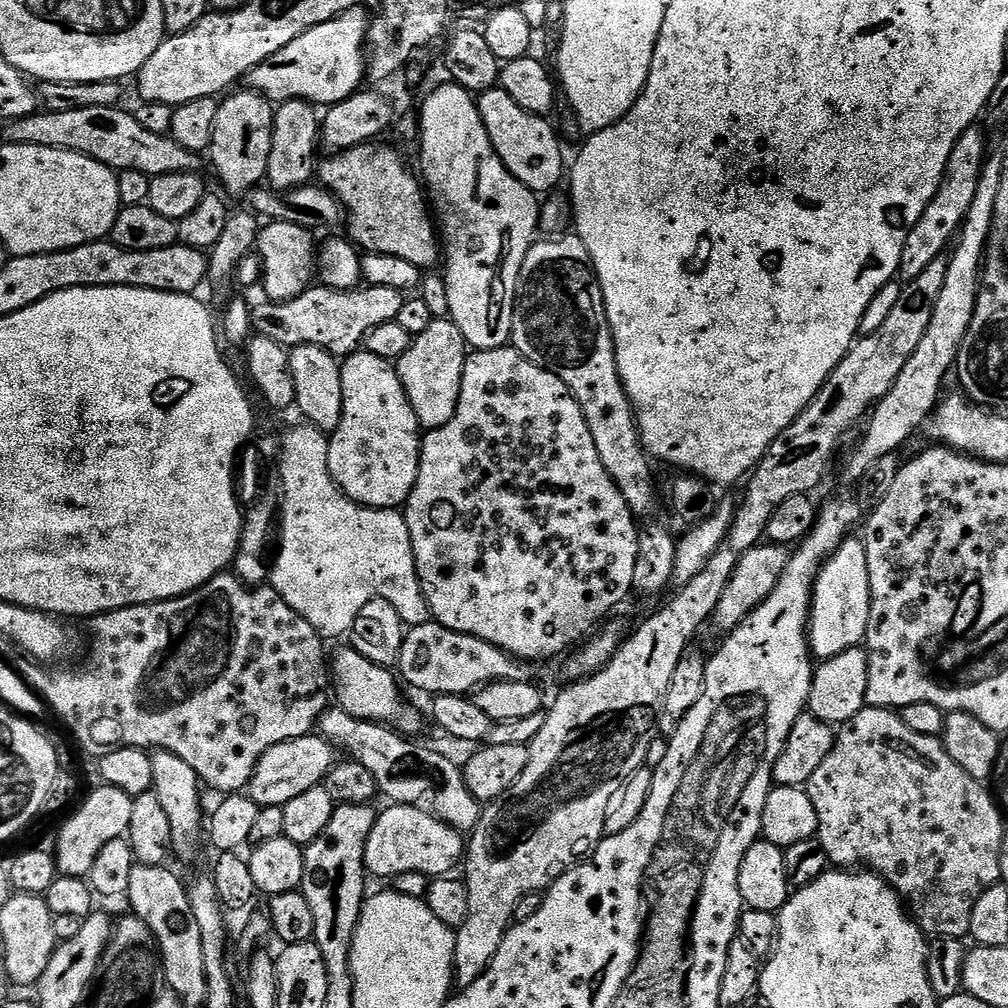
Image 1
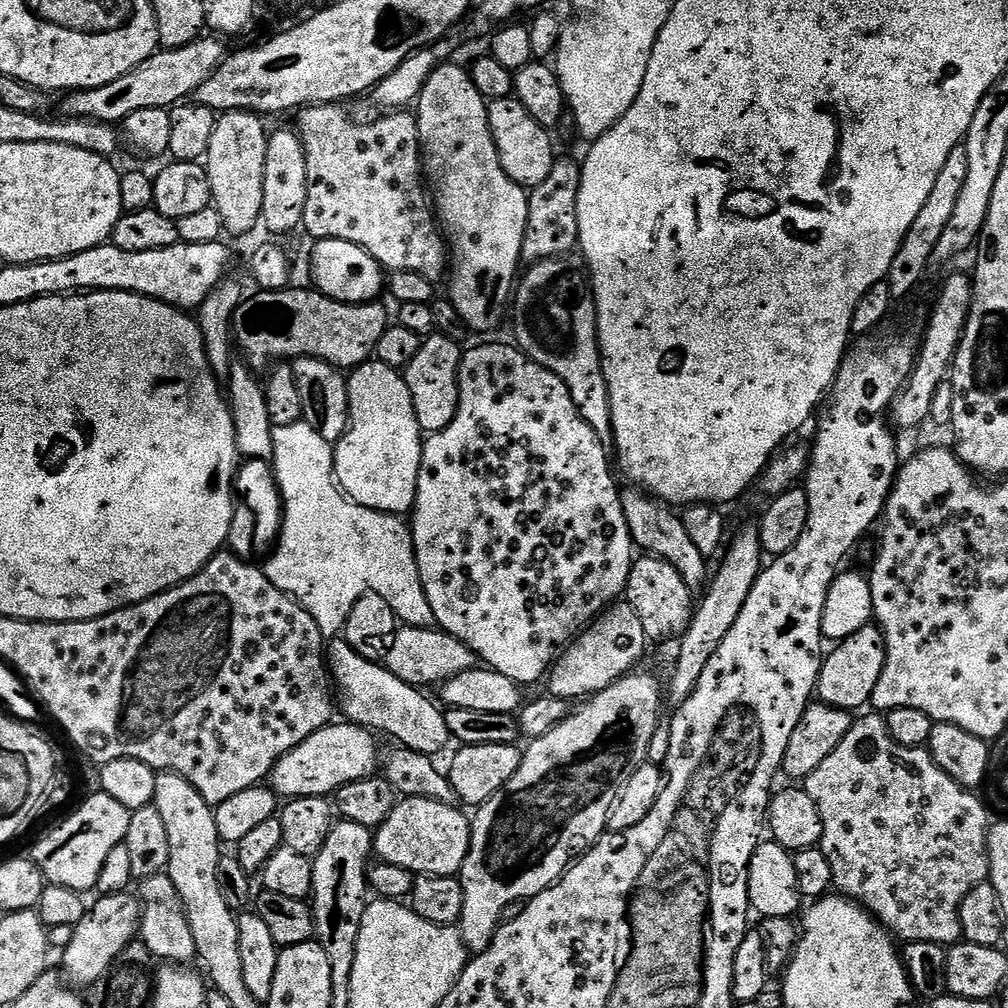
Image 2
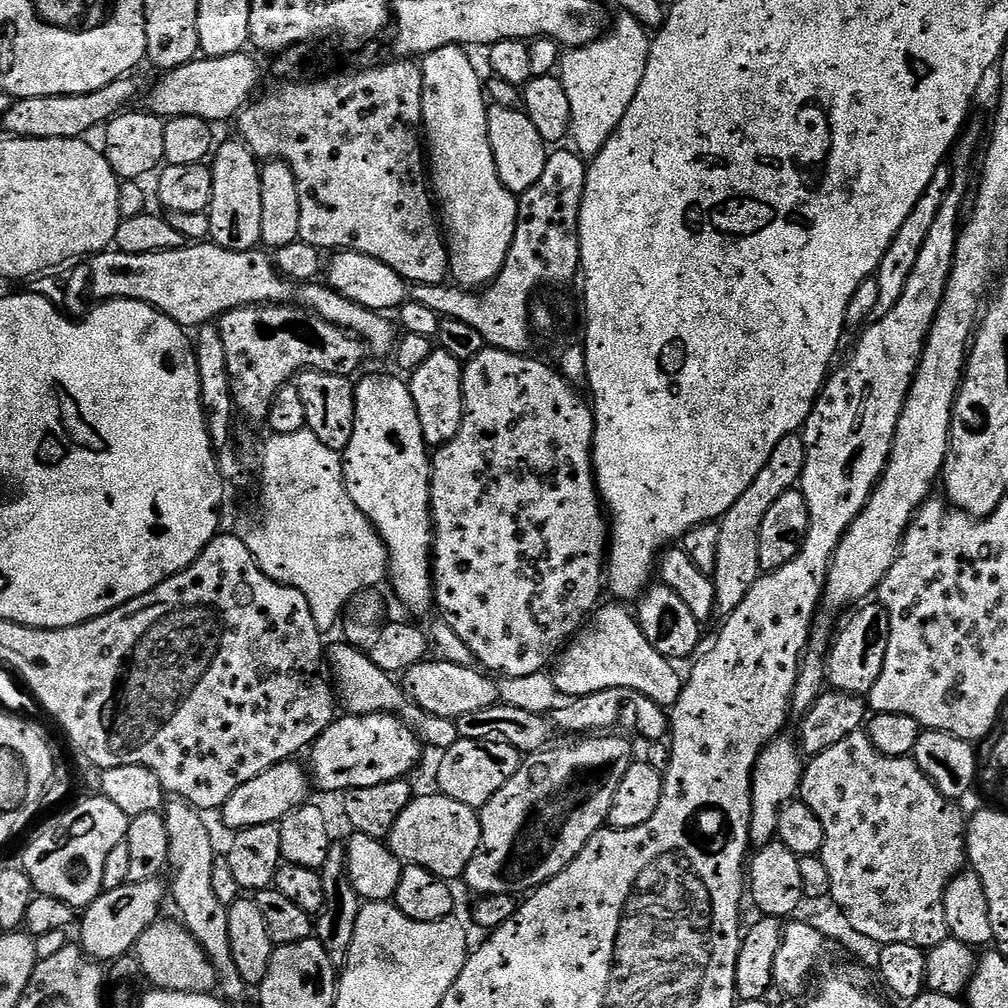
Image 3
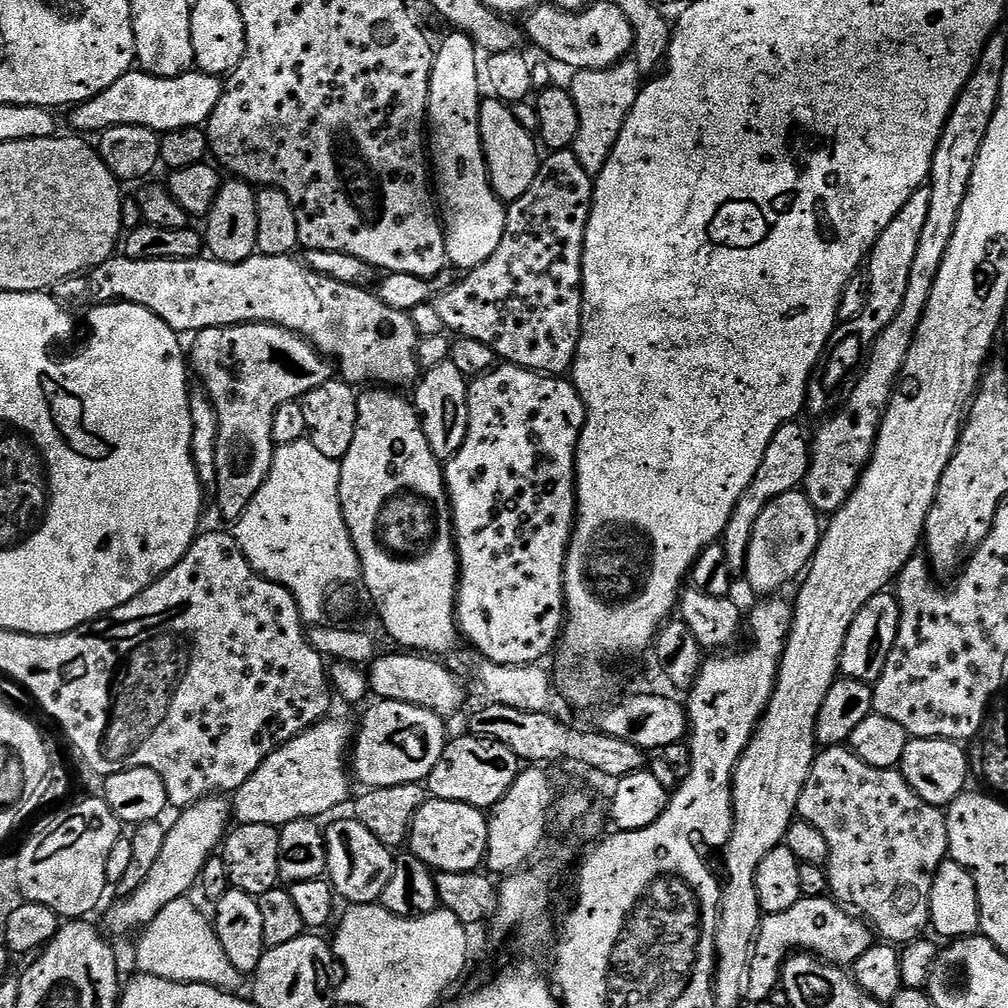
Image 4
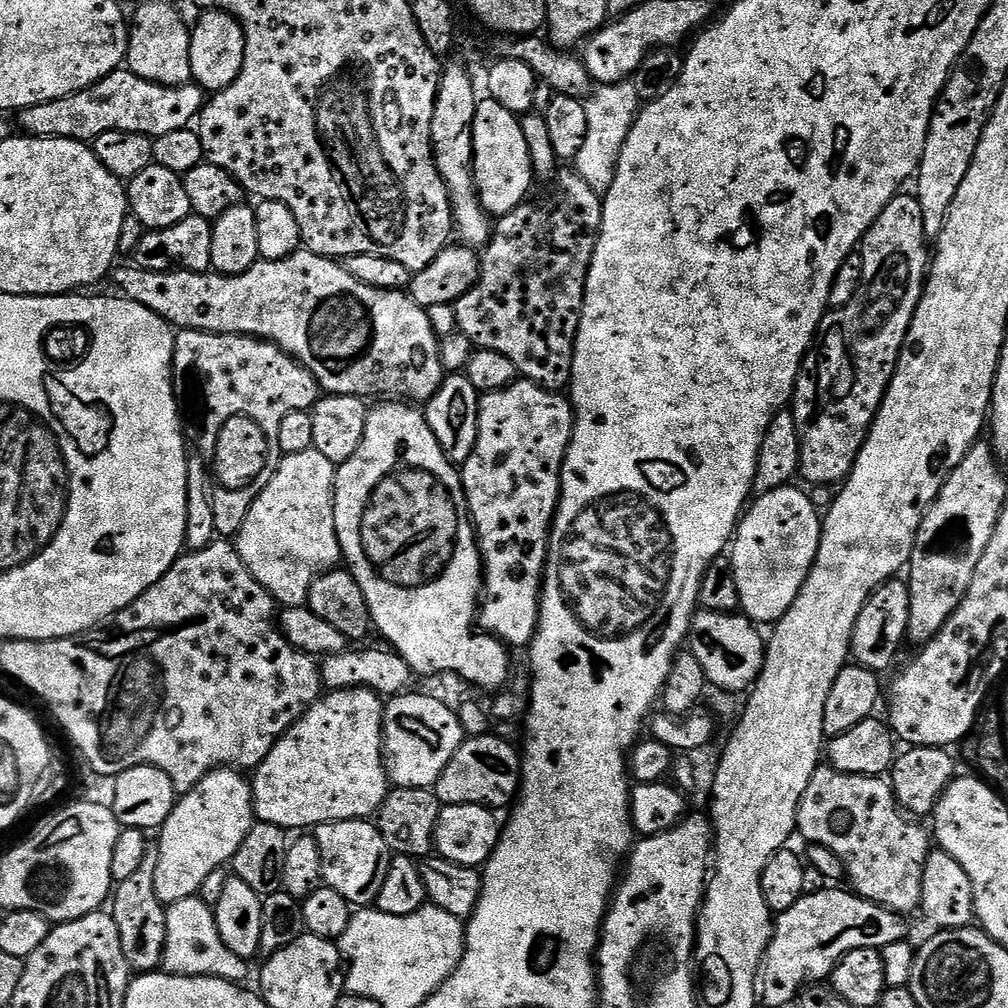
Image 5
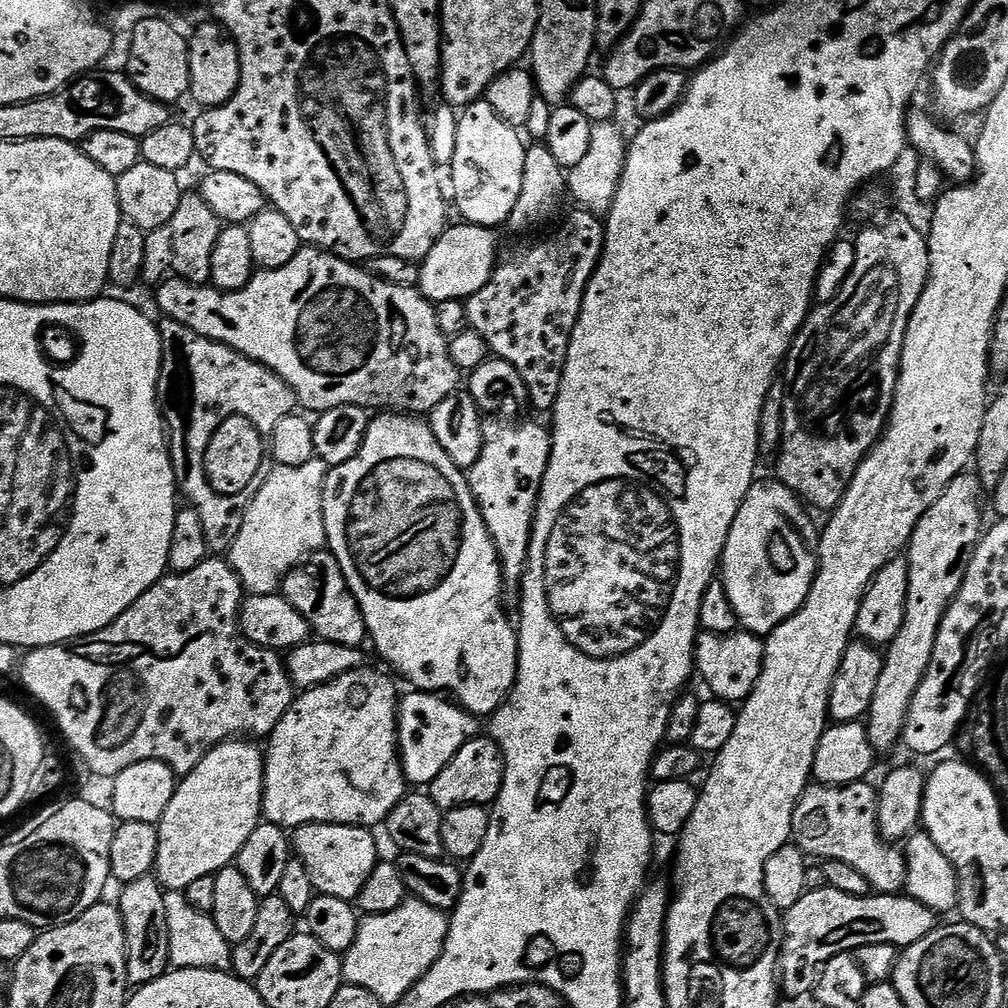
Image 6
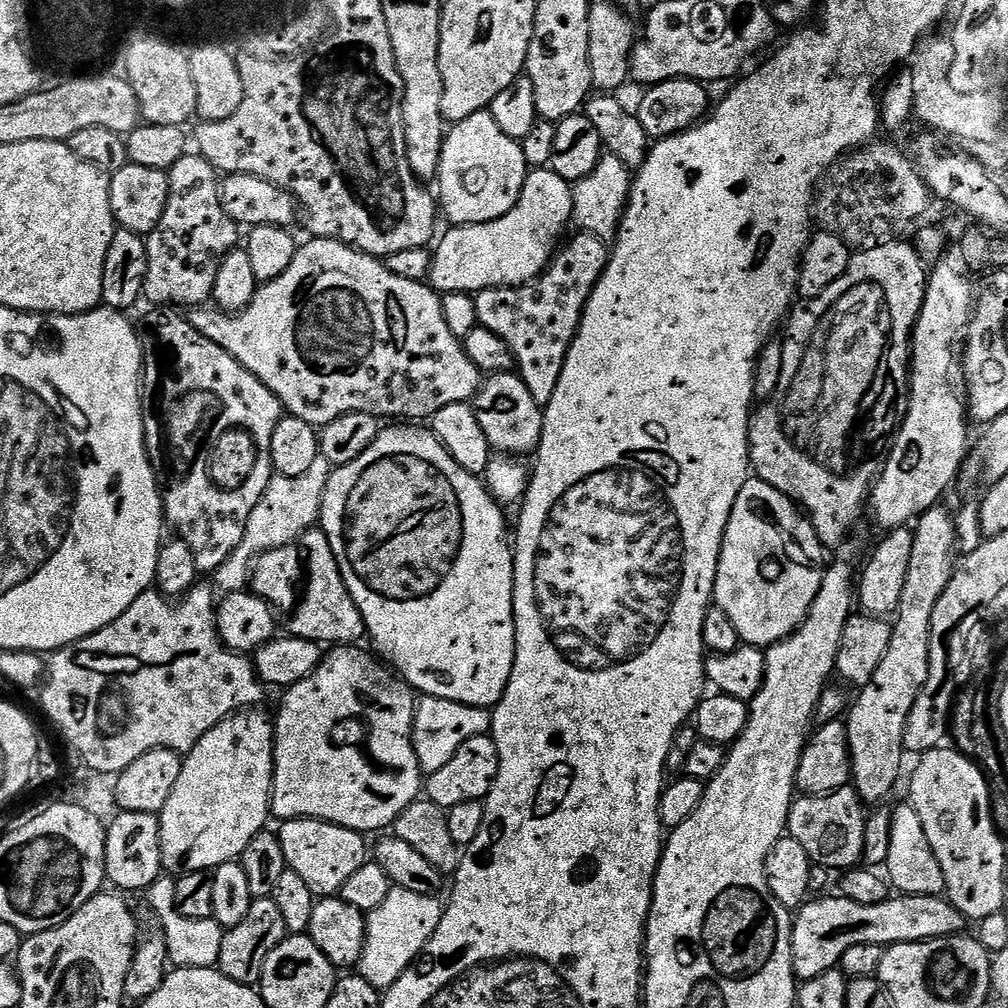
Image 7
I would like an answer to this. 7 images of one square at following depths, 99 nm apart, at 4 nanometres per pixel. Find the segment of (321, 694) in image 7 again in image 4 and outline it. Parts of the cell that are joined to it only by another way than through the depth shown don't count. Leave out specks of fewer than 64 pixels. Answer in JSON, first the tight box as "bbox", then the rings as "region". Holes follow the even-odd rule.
{"bbox":[234,718,354,828],"region":[[[325,718],[302,734],[287,740],[269,754],[250,774],[250,778],[234,793],[236,824],[261,824],[280,828],[295,820],[324,818],[353,795],[350,775],[350,749],[354,744],[354,728],[344,720]]]}

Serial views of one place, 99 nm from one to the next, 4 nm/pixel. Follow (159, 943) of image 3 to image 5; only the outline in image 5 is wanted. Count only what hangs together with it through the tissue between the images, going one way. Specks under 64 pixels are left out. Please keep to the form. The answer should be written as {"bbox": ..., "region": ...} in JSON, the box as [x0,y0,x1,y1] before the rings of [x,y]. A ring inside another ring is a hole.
{"bbox":[163,896,249,982],"region":[[[191,896],[167,905],[166,944],[164,946],[163,971],[174,976],[213,976],[219,980],[244,982],[248,976],[249,961],[243,960],[234,950],[229,950],[218,934],[213,905]]]}

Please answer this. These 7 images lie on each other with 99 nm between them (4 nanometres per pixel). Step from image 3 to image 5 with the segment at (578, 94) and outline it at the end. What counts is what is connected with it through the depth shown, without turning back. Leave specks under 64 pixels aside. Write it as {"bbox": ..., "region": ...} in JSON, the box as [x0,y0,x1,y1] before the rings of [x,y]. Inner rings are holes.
{"bbox":[574,82,642,193],"region":[[[631,82],[623,84],[599,85],[584,100],[586,110],[586,142],[582,142],[582,150],[578,150],[574,161],[574,170],[598,193],[606,193],[614,182],[614,174],[618,166],[618,158],[622,154],[622,146],[632,129],[632,123],[642,107],[642,101]]]}

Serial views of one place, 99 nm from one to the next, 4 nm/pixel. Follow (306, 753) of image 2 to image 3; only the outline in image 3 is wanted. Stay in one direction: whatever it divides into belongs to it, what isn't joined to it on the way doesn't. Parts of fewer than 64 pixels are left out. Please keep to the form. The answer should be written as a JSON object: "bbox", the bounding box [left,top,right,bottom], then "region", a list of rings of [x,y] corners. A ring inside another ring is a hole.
{"bbox":[310,712,422,794],"region":[[[387,712],[369,716],[341,715],[333,720],[310,749],[310,776],[324,792],[343,794],[349,788],[382,786],[382,782],[403,780],[420,760],[422,741],[399,716]]]}

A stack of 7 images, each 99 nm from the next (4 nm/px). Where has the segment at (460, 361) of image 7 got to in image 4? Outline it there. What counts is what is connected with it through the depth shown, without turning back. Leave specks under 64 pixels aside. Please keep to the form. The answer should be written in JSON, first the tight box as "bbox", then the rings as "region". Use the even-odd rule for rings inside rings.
{"bbox":[62,254,422,386],"region":[[[116,254],[97,268],[89,268],[87,272],[73,276],[63,285],[62,291],[72,296],[73,309],[96,308],[99,304],[110,304],[115,300],[149,308],[154,314],[158,314],[158,318],[165,320],[177,334],[195,334],[207,328],[221,328],[231,324],[277,324],[291,332],[297,332],[317,352],[335,361],[339,375],[350,385],[364,386],[360,384],[366,383],[367,380],[373,380],[376,383],[373,385],[376,386],[415,385],[422,375],[418,351],[421,337],[416,335],[411,315],[391,308],[369,289],[326,278],[309,268],[303,259],[296,259],[295,255],[257,254],[246,258],[241,264],[227,264],[211,258],[135,260],[123,254]]]}

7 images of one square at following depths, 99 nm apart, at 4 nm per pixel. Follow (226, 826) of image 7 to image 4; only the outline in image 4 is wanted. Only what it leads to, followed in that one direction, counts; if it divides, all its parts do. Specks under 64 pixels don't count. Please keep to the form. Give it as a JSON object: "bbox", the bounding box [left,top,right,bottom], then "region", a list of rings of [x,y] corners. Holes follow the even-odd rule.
{"bbox":[109,794,230,933],"region":[[[220,794],[207,796],[177,815],[180,817],[170,824],[166,846],[162,846],[162,854],[158,862],[154,862],[146,882],[142,882],[138,890],[126,897],[120,908],[120,916],[109,918],[109,933],[128,932],[135,924],[147,926],[158,914],[162,914],[164,907],[170,906],[170,902],[187,897],[191,893],[188,891],[197,887],[202,866],[206,866],[208,859],[221,847],[224,837],[230,831],[230,804],[224,800],[227,799]]]}

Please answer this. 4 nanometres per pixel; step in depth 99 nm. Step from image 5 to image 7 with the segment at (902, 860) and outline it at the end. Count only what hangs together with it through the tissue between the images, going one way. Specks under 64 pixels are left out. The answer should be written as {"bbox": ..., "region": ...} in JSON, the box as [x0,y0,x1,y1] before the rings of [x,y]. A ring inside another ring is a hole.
{"bbox":[786,786,866,870],"region":[[[849,786],[825,796],[801,795],[793,799],[786,832],[805,848],[813,864],[829,870],[851,870],[863,861],[866,826],[866,805],[855,787]]]}

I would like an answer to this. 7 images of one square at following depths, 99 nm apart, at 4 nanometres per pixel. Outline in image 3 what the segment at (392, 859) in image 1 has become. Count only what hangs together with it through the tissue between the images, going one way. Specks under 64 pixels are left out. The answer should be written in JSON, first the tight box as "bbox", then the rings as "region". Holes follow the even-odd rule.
{"bbox":[386,795,480,882],"region":[[[435,795],[413,798],[410,806],[402,810],[398,822],[394,822],[394,830],[390,830],[386,843],[401,864],[417,864],[430,870],[430,874],[456,882],[463,877],[466,866],[470,866],[470,858],[474,858],[480,845],[480,813],[462,802],[454,802],[454,798]]]}

